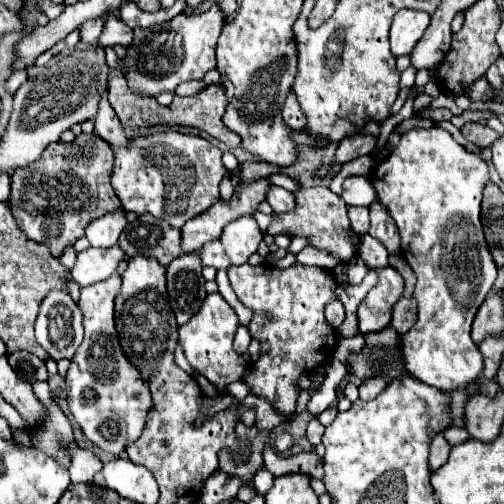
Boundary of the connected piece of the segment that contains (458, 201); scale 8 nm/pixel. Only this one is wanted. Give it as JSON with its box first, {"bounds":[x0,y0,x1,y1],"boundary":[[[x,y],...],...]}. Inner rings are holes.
{"bounds":[370,127,498,391],"boundary":[[[414,127],[400,135],[400,141],[392,149],[390,157],[378,163],[370,179],[380,203],[388,209],[390,217],[400,229],[402,255],[418,277],[412,295],[418,303],[418,321],[402,339],[406,369],[422,383],[440,391],[468,387],[468,383],[476,383],[476,379],[482,379],[482,355],[470,339],[470,327],[478,307],[492,289],[498,271],[486,247],[480,223],[482,191],[490,181],[488,165],[480,157],[458,145],[447,130]]]}

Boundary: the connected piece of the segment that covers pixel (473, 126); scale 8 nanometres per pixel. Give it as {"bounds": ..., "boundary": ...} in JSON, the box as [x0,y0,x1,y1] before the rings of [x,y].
{"bounds":[460,123,498,149],"boundary":[[[466,123],[460,131],[462,131],[462,135],[464,135],[470,143],[474,143],[474,145],[476,145],[476,147],[480,147],[480,149],[490,147],[490,145],[492,145],[492,141],[498,137],[498,133],[496,133],[496,131],[492,131],[490,127],[478,125],[478,123]]]}

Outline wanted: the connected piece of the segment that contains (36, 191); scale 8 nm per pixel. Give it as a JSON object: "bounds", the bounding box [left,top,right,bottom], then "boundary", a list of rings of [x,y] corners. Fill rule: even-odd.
{"bounds":[8,133,120,257],"boundary":[[[82,133],[72,143],[50,143],[36,163],[18,167],[12,173],[8,205],[18,227],[28,239],[46,245],[54,257],[60,257],[66,245],[74,245],[84,235],[92,219],[120,209],[120,201],[110,185],[112,167],[114,151],[96,133]]]}

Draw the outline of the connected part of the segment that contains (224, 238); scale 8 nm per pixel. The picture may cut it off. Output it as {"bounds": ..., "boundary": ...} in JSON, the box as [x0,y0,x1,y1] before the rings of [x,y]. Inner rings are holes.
{"bounds":[220,215,262,265],"boundary":[[[244,215],[224,227],[220,241],[226,249],[230,263],[244,265],[248,257],[258,251],[258,245],[262,241],[262,231],[258,229],[258,223],[250,215]]]}

